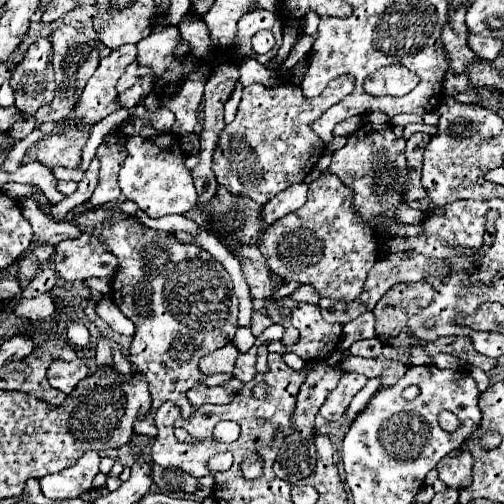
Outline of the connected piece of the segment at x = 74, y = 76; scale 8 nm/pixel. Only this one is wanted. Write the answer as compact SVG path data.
M60 25L54 33L52 33L52 47L54 47L54 59L52 59L52 67L56 73L56 95L54 101L50 103L50 107L40 107L36 117L36 129L42 123L48 121L58 121L60 117L70 115L70 111L74 109L74 105L78 103L86 81L92 77L92 73L96 71L98 63L100 63L100 51L96 47L96 41L88 39L84 33L76 31L72 25Z

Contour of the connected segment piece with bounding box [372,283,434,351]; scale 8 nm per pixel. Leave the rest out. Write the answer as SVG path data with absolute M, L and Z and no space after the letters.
M396 283L380 303L374 307L376 335L382 343L406 351L412 347L410 335L406 333L408 319L434 297L434 289L428 283Z

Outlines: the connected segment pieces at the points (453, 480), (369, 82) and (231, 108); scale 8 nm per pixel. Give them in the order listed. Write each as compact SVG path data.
M464 445L452 451L446 459L438 463L438 479L446 483L446 487L464 489L472 483L472 455L464 449Z
M390 65L378 69L364 81L364 91L368 95L404 95L416 85L412 75L404 77L402 65Z
M236 83L236 89L234 89L234 95L228 99L228 103L224 105L224 123L232 123L234 117L236 117L236 111L238 111L238 103L240 103L240 97L242 97L242 85Z

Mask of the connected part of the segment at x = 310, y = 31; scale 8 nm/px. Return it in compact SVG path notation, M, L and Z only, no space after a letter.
M308 13L304 19L304 33L310 35L312 39L318 37L318 15L316 13Z

